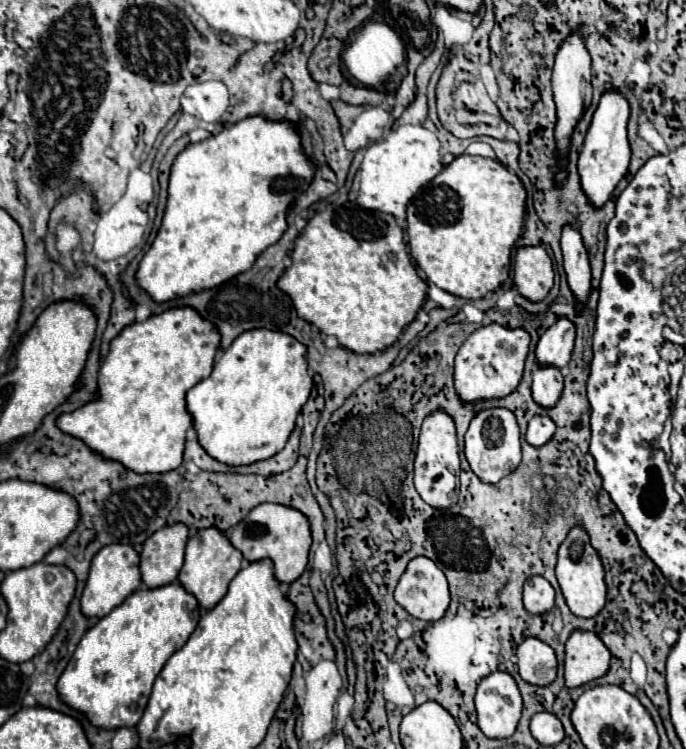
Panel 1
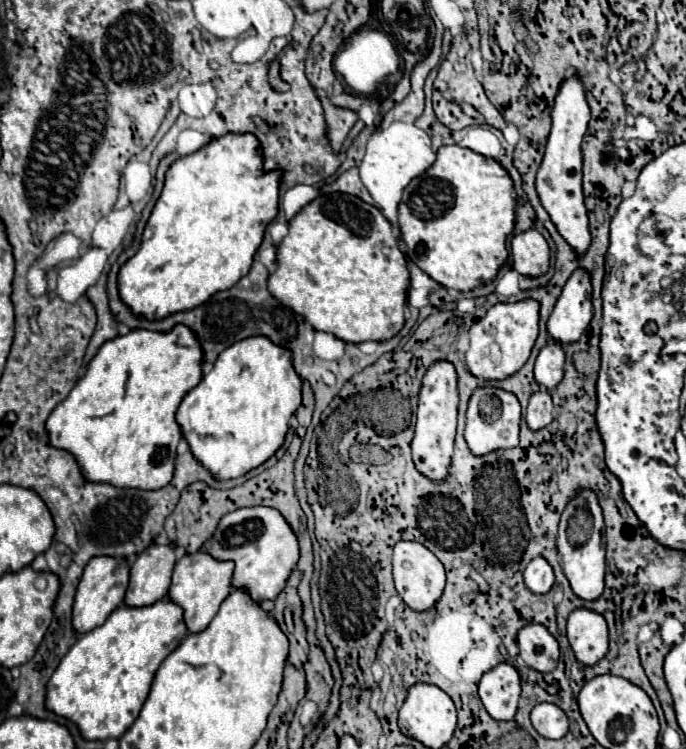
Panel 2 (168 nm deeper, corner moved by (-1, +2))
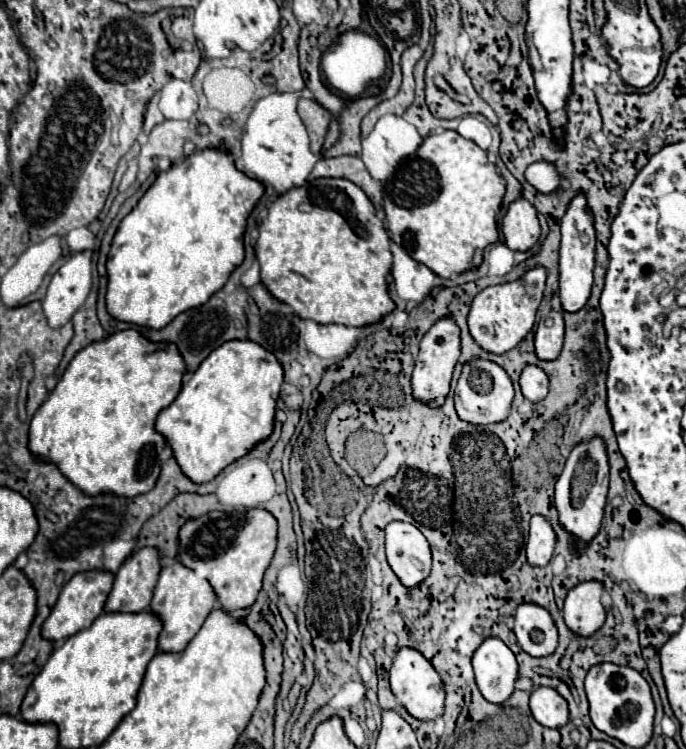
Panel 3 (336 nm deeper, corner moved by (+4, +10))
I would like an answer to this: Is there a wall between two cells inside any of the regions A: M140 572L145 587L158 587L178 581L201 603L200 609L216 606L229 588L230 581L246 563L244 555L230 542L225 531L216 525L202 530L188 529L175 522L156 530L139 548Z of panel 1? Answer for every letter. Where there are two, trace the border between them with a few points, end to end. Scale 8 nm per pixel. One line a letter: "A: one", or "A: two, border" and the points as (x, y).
A: two, border (192, 530), (185, 544), (184, 559), (178, 572), (177, 580)

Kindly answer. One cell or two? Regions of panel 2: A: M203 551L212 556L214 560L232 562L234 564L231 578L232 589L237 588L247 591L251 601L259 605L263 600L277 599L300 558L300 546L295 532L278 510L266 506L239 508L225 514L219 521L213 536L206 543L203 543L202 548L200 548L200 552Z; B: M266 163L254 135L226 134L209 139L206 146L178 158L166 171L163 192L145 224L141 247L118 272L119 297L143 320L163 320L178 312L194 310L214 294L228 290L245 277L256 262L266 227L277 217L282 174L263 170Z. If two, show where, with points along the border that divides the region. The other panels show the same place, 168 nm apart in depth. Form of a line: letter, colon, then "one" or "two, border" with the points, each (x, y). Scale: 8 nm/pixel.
A: one
B: one

